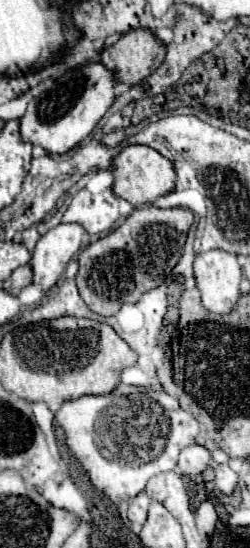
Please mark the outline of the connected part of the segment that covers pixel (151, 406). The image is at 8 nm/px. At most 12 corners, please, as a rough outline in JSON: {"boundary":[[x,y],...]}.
{"boundary":[[119,385],[55,421],[93,487],[129,501],[173,471],[199,423]]}

